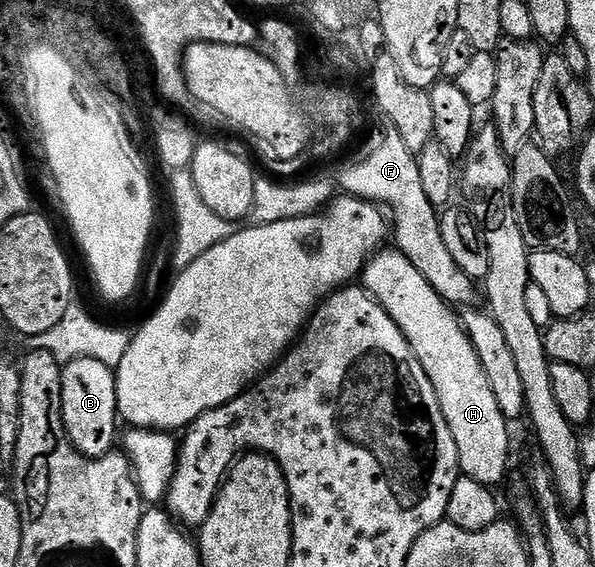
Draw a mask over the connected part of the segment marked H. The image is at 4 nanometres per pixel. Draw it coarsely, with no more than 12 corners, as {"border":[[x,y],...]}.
{"border":[[396,249],[361,286],[400,325],[452,429],[461,474],[491,489],[508,420],[455,308]]}

